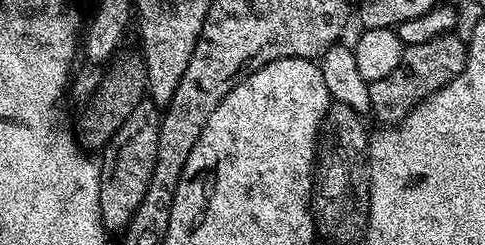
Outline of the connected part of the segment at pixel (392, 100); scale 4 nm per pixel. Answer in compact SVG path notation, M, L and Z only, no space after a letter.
M452 31L439 38L431 38L431 42L408 45L399 66L395 66L395 70L391 70L387 78L370 83L369 107L372 115L375 114L381 119L382 125L400 125L415 105L423 103L431 94L435 94L459 74L463 74L463 66L467 66L469 57L469 45L457 35L456 31Z

